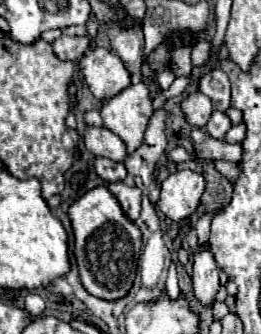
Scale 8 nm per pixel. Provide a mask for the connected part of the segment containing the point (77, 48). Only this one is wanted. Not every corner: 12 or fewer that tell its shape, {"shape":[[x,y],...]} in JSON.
{"shape":[[62,34],[52,50],[62,60],[76,62],[88,48],[90,38]]}

